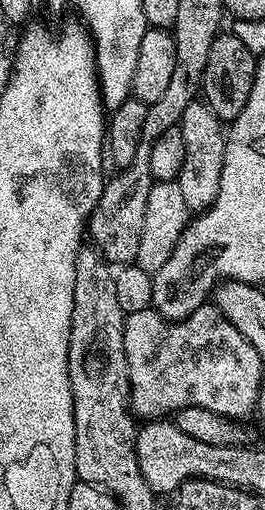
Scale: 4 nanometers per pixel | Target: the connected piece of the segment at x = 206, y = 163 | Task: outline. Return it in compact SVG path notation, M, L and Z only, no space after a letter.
M196 99L184 111L179 124L183 135L183 167L177 176L187 207L197 215L210 209L219 193L219 175L223 175L226 130L223 122L204 100Z

